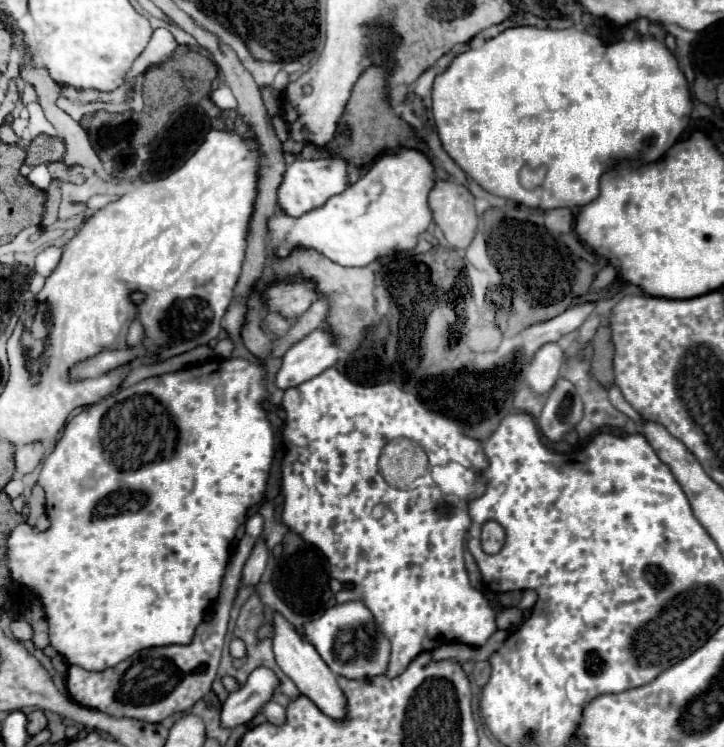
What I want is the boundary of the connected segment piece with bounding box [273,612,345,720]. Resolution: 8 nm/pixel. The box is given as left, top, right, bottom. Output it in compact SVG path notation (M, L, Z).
M273 612L273 652L275 652L275 660L279 664L279 668L295 682L295 686L299 688L301 694L305 694L307 698L311 698L317 708L321 712L325 712L327 716L339 720L345 716L345 696L337 684L335 674L329 670L329 666L321 660L319 652L313 648L313 644L309 644L309 640L305 640L305 636L301 636L293 624L289 624L285 620L285 616L281 616L279 612Z

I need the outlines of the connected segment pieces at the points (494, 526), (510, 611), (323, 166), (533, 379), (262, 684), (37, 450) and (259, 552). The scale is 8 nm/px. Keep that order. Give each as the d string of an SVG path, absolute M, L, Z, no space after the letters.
M489 521L484 524L482 528L483 536L488 536L488 541L494 539L494 543L488 543L488 549L484 549L487 554L493 555L501 550L503 546L503 540L505 540L505 532L503 528L495 521Z
M505 608L503 612L497 614L497 628L499 630L509 630L513 624L521 622L521 612L517 608Z
M321 158L321 160L295 160L283 174L279 186L279 206L291 214L301 216L311 208L321 206L327 198L343 192L347 188L347 162L339 158Z
M545 344L527 366L529 388L539 396L547 394L559 378L561 362L563 362L563 350L557 344Z
M257 668L249 680L237 690L231 692L229 698L221 706L221 726L235 728L239 724L249 722L255 712L267 704L279 686L277 676L267 668Z
M25 444L15 450L15 474L29 474L41 462L45 452L43 444Z
M259 540L249 556L249 560L245 562L243 566L243 576L241 576L241 586L251 586L251 584L259 584L259 578L265 570L265 564L267 564L267 546L263 540Z

